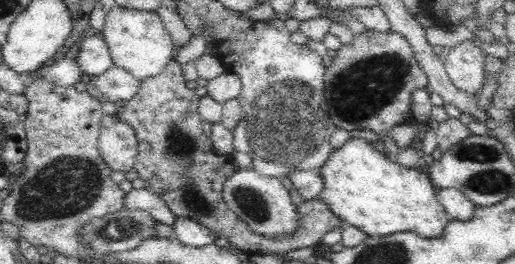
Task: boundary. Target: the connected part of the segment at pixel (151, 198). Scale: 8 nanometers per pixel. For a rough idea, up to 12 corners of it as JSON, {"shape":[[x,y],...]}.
{"shape":[[145,188],[125,194],[123,208],[141,210],[170,226],[175,219],[165,202]]}

